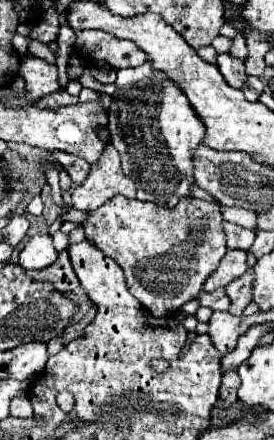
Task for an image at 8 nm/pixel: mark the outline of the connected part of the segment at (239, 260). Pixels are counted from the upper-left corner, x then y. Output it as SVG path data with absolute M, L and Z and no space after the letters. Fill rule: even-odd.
M227 251L225 257L221 259L221 265L217 267L217 271L205 281L203 291L215 291L225 287L227 283L231 283L233 279L241 277L241 273L245 273L247 267L247 253L245 251Z

